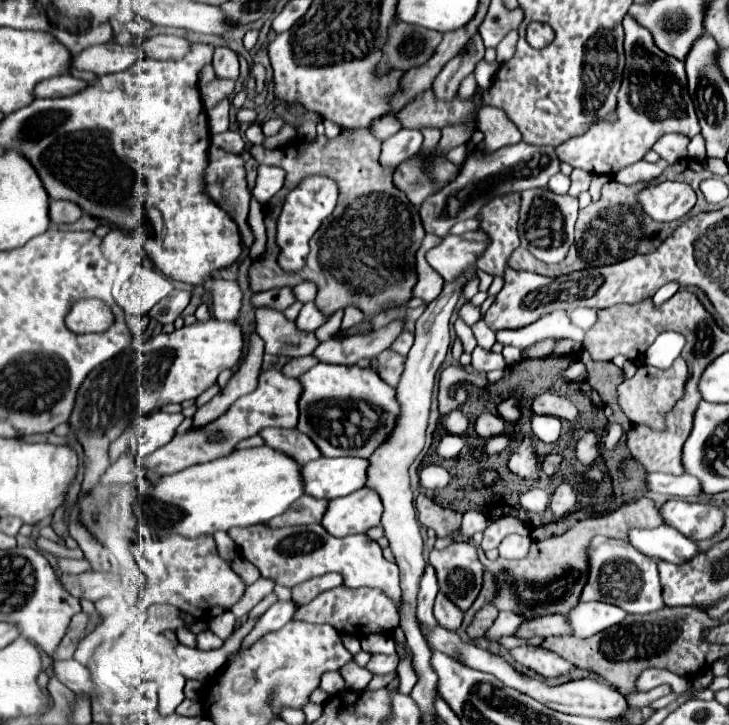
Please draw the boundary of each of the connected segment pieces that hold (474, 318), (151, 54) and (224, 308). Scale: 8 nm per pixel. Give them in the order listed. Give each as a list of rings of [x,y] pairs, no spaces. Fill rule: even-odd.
[[[464,304],[464,306],[458,310],[458,316],[460,316],[468,326],[472,326],[472,324],[476,324],[476,322],[480,320],[480,308],[476,308],[476,306],[472,306],[472,304]]]
[[[168,34],[142,38],[138,44],[140,48],[144,48],[144,58],[156,58],[156,60],[178,60],[190,48],[190,42],[186,38]]]
[[[208,280],[204,284],[212,292],[212,312],[214,318],[236,322],[242,312],[242,290],[236,282],[228,280]]]

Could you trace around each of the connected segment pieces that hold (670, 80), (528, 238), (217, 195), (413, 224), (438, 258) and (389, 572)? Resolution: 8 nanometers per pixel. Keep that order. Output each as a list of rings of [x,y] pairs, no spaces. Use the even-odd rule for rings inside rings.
[[[632,16],[624,18],[624,32],[626,66],[618,92],[618,118],[614,122],[598,120],[592,124],[592,128],[588,128],[588,132],[584,132],[584,136],[566,140],[556,148],[556,154],[562,162],[568,162],[574,168],[582,168],[590,174],[616,174],[620,168],[642,160],[652,150],[652,144],[668,132],[686,134],[688,138],[700,134],[700,124],[688,94],[684,62],[666,56],[654,44],[650,32],[642,28]]]
[[[544,188],[524,190],[522,192],[522,208],[520,208],[520,222],[518,234],[522,246],[532,252],[538,260],[546,264],[558,264],[566,258],[568,248],[574,244],[574,224],[578,216],[578,200],[564,194],[552,194]]]
[[[210,146],[208,148],[208,166],[204,172],[204,184],[206,184],[206,192],[208,196],[212,196],[212,200],[226,210],[228,214],[232,214],[232,220],[238,224],[240,228],[240,236],[242,242],[250,248],[254,244],[254,234],[252,228],[248,226],[248,206],[250,206],[250,190],[246,184],[246,172],[244,172],[244,160],[236,154],[230,154],[218,146]]]
[[[356,128],[352,134],[356,134],[354,140],[348,140],[344,134],[340,134],[334,140],[318,136],[318,140],[312,144],[298,140],[276,150],[266,150],[262,146],[250,148],[250,154],[260,164],[272,164],[286,170],[286,190],[292,190],[298,180],[304,180],[310,174],[332,176],[340,190],[336,212],[332,212],[332,216],[310,240],[310,254],[300,272],[284,272],[278,266],[276,220],[282,210],[284,188],[270,200],[264,220],[268,234],[266,252],[250,268],[250,286],[254,292],[282,286],[286,280],[288,284],[294,284],[294,280],[296,284],[314,282],[318,288],[314,304],[328,316],[346,306],[356,306],[364,314],[376,316],[380,314],[380,306],[384,302],[406,302],[410,298],[412,286],[416,284],[414,254],[420,248],[426,232],[422,228],[418,210],[410,204],[404,192],[392,184],[392,172],[378,164],[382,142],[372,136],[370,128]]]
[[[466,232],[462,236],[446,236],[446,238],[442,238],[442,242],[436,248],[432,248],[426,254],[426,260],[432,266],[432,270],[436,270],[442,276],[445,283],[452,282],[464,272],[464,268],[468,268],[468,264],[476,262],[476,258],[486,248],[486,244],[488,244],[488,240],[486,240],[484,232]]]
[[[264,524],[248,526],[248,528],[232,528],[228,536],[238,544],[240,554],[252,562],[262,578],[272,580],[274,584],[294,588],[310,578],[338,572],[344,576],[344,584],[348,588],[376,588],[396,600],[396,608],[400,612],[400,578],[398,566],[388,562],[382,556],[380,546],[366,538],[364,534],[334,538],[320,524],[312,526],[290,526],[290,528],[264,528]]]

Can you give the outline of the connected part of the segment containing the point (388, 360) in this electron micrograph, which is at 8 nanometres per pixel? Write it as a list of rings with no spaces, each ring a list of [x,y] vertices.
[[[386,350],[378,356],[380,360],[380,378],[384,378],[392,388],[398,386],[398,380],[400,380],[400,374],[404,372],[404,356],[400,356],[398,352],[392,352],[392,350]]]

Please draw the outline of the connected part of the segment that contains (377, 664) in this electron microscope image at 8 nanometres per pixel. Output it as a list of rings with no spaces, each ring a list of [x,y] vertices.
[[[372,654],[366,668],[372,674],[390,674],[398,666],[398,654]]]

